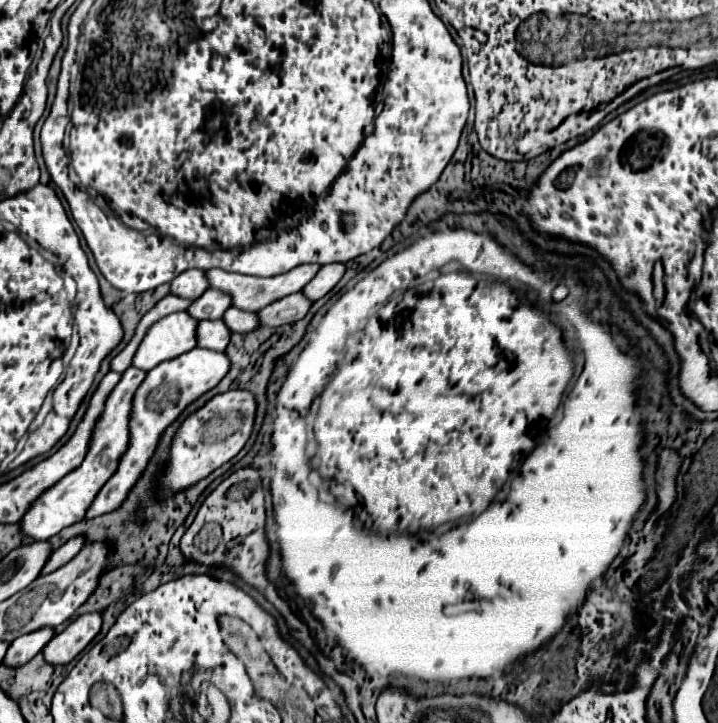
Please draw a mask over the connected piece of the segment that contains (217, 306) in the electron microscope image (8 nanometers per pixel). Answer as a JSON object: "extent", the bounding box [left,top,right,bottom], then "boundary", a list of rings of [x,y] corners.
{"extent":[187,288,233,320],"boundary":[[[211,288],[209,292],[205,292],[205,296],[197,298],[197,302],[193,302],[187,312],[197,320],[217,320],[217,318],[223,318],[225,310],[231,304],[233,300],[227,292]]]}

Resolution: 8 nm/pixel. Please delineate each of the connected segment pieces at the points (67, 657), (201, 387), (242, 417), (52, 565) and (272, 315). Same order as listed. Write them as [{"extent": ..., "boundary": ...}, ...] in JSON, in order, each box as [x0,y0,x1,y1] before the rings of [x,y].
[{"extent":[43,612,101,664],"boundary":[[[101,612],[79,616],[43,648],[45,660],[49,660],[51,664],[69,664],[99,634],[101,624]]]},{"extent":[87,348,231,518],"boundary":[[[195,348],[193,352],[187,352],[185,356],[179,356],[177,360],[167,360],[167,364],[159,364],[157,368],[149,370],[145,382],[139,386],[133,400],[129,452],[125,452],[117,472],[109,478],[105,488],[101,488],[101,492],[97,494],[97,500],[91,504],[87,518],[97,518],[101,514],[113,512],[125,502],[127,494],[137,484],[149,460],[153,458],[163,432],[181,416],[181,412],[189,404],[193,404],[205,392],[213,390],[227,376],[229,370],[231,370],[231,360],[227,358],[227,354],[215,352],[209,348]]]},{"extent":[159,390,257,498],"boundary":[[[229,390],[225,394],[211,398],[201,410],[191,414],[183,422],[179,434],[173,440],[169,464],[159,484],[161,488],[159,496],[167,498],[171,492],[183,490],[199,482],[201,478],[209,476],[215,468],[237,456],[253,432],[255,412],[257,412],[257,400],[249,390]]]},{"extent":[41,536,85,574],"boundary":[[[75,536],[75,538],[71,538],[69,542],[65,542],[61,548],[57,548],[57,550],[53,552],[53,560],[49,560],[49,564],[45,566],[45,572],[41,572],[41,574],[53,572],[53,570],[57,570],[59,566],[63,566],[65,562],[69,562],[73,556],[79,554],[79,550],[81,550],[83,546],[85,546],[85,536]]]},{"extent":[259,292,313,326],"boundary":[[[303,292],[289,294],[287,298],[281,298],[281,300],[269,304],[269,308],[263,308],[259,312],[261,326],[285,326],[285,324],[293,324],[293,322],[305,318],[305,314],[309,312],[311,304],[313,302]]]}]

